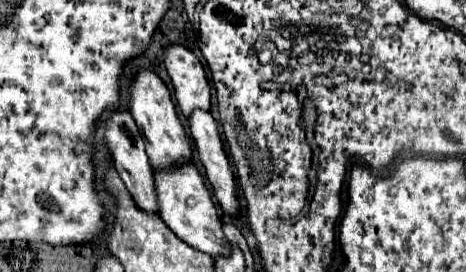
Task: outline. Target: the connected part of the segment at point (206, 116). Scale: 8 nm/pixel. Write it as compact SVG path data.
M192 110L188 124L190 124L190 136L196 144L198 158L206 168L208 182L212 184L222 210L228 214L238 214L240 206L234 192L234 172L230 168L212 114L206 110Z

